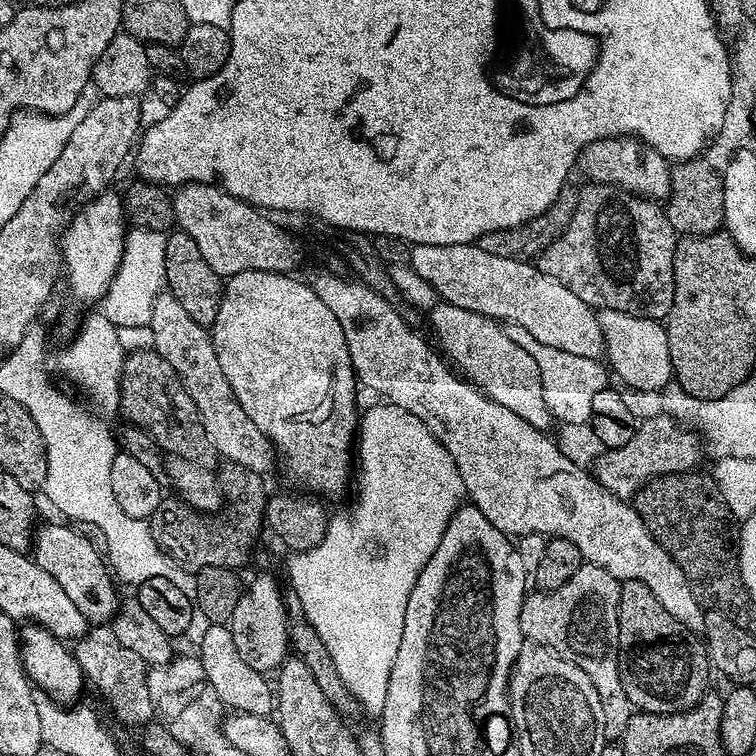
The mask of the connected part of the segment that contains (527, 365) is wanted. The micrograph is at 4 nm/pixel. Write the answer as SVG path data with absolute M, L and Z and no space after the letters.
M443 302L431 308L430 316L439 351L463 379L498 402L498 406L506 406L506 410L518 414L518 418L530 426L541 430L551 429L554 417L546 406L546 398L542 398L538 366L534 358L530 358L530 354L518 346L518 342L510 342L510 334L503 323L492 320L489 316L474 314L474 310L462 310L462 306Z

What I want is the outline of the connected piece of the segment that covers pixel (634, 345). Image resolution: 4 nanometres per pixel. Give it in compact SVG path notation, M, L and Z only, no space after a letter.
M601 308L598 315L602 326L607 367L624 379L623 387L637 388L640 392L663 393L674 380L667 327L661 321L647 320L641 316L626 314L622 310Z

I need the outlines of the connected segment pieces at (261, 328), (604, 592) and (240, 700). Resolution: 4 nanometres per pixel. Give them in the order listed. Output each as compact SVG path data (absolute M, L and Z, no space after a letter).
M246 270L227 277L222 302L218 306L218 318L214 318L210 329L212 345L214 354L218 354L218 366L222 366L222 372L227 373L228 379L232 381L232 386L236 389L242 410L246 410L246 414L250 414L250 422L254 422L254 426L258 426L258 430L266 434L268 441L279 453L279 463L282 468L284 464L289 478L294 483L301 484L304 487L301 489L317 497L340 496L347 484L349 487L350 473L354 468L354 445L358 440L358 408L356 412L358 381L350 362L350 350L346 350L346 338L342 335L342 326L338 326L338 318L334 318L334 310L330 310L330 306L326 306L326 302L322 302L322 298L314 294L311 283L304 281L303 284L294 277L295 275L286 272L267 272L266 270Z
M584 563L558 590L532 590L524 597L520 615L520 633L525 641L551 648L562 658L574 662L594 682L598 702L602 702L604 734L623 737L634 711L622 686L618 662L618 610L621 581L596 564Z
M211 623L206 627L208 628L202 634L196 654L202 662L207 681L213 686L219 700L234 712L268 716L274 708L274 692L271 683L266 682L267 677L241 659L229 625Z

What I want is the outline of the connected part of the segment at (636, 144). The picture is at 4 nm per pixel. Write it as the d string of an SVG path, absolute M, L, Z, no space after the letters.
M635 135L611 136L605 140L590 142L580 151L575 167L591 183L612 184L626 192L634 192L645 200L657 202L667 201L670 194L670 178L672 168L670 162L662 154L648 144L643 144Z

